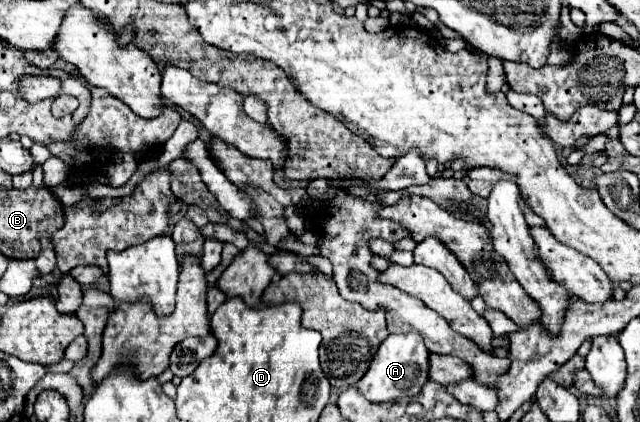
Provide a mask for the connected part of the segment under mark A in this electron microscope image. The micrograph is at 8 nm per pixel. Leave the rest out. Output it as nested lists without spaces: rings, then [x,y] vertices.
[[[401,333],[389,335],[379,345],[367,373],[357,383],[357,387],[369,401],[383,403],[415,397],[427,381],[429,381],[429,349],[425,347],[423,337],[419,333]]]

